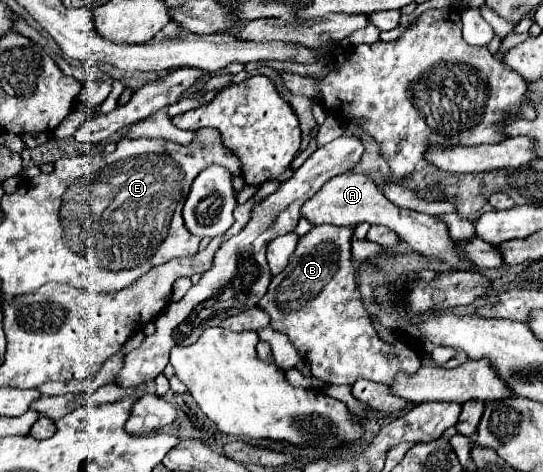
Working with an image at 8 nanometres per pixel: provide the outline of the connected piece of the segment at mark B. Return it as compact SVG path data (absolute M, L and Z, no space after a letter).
M318 225L312 227L308 235L304 235L290 259L288 267L272 277L268 293L258 301L258 307L266 311L272 319L272 329L286 333L290 343L296 347L298 355L310 363L310 371L314 377L322 379L330 385L354 385L360 377L376 383L390 385L398 371L414 373L420 367L420 357L416 349L404 341L386 343L378 337L366 309L362 305L362 295L358 293L358 285L354 281L354 265L350 253L350 237L354 227L336 227L336 225Z

